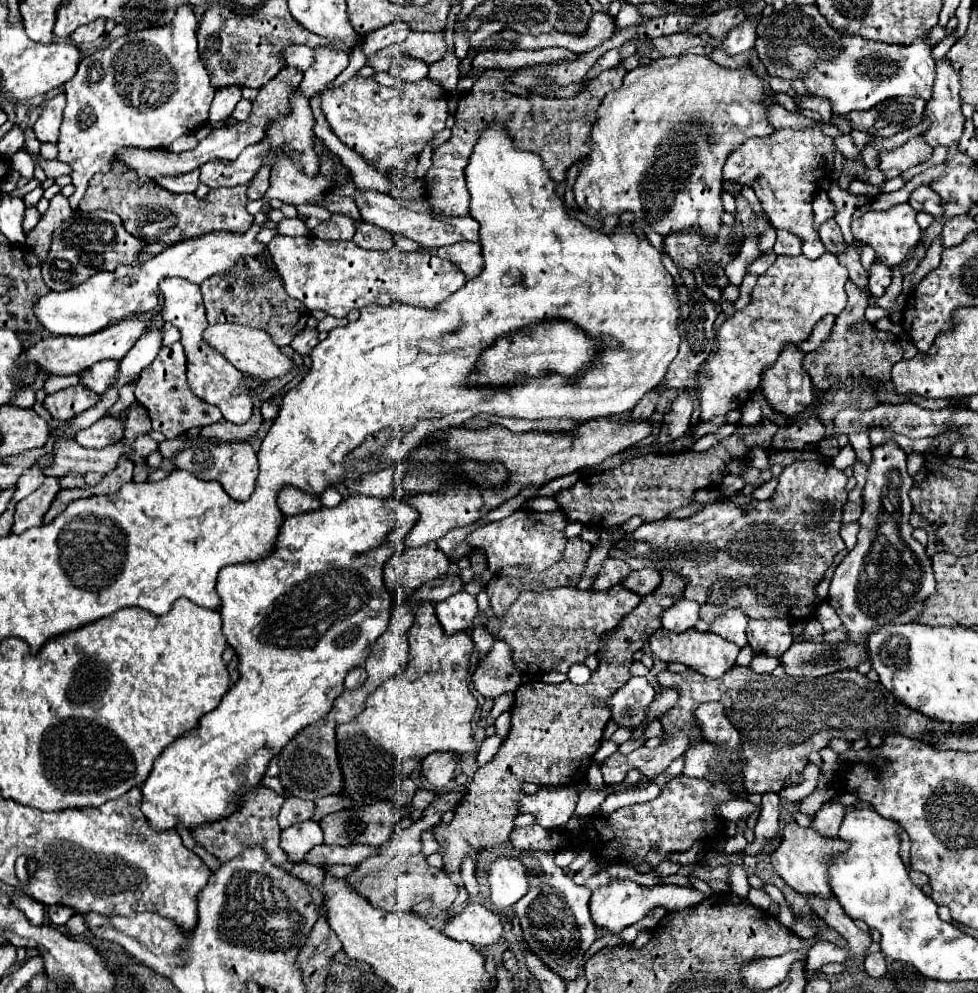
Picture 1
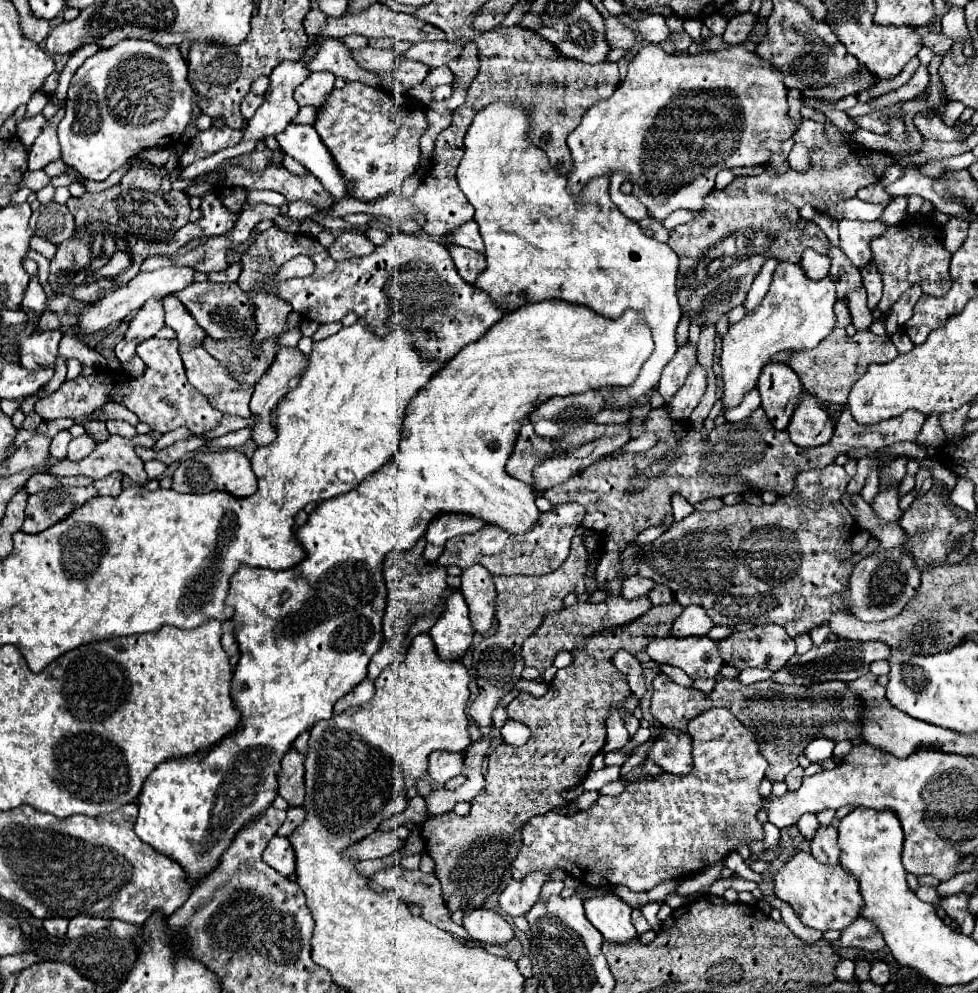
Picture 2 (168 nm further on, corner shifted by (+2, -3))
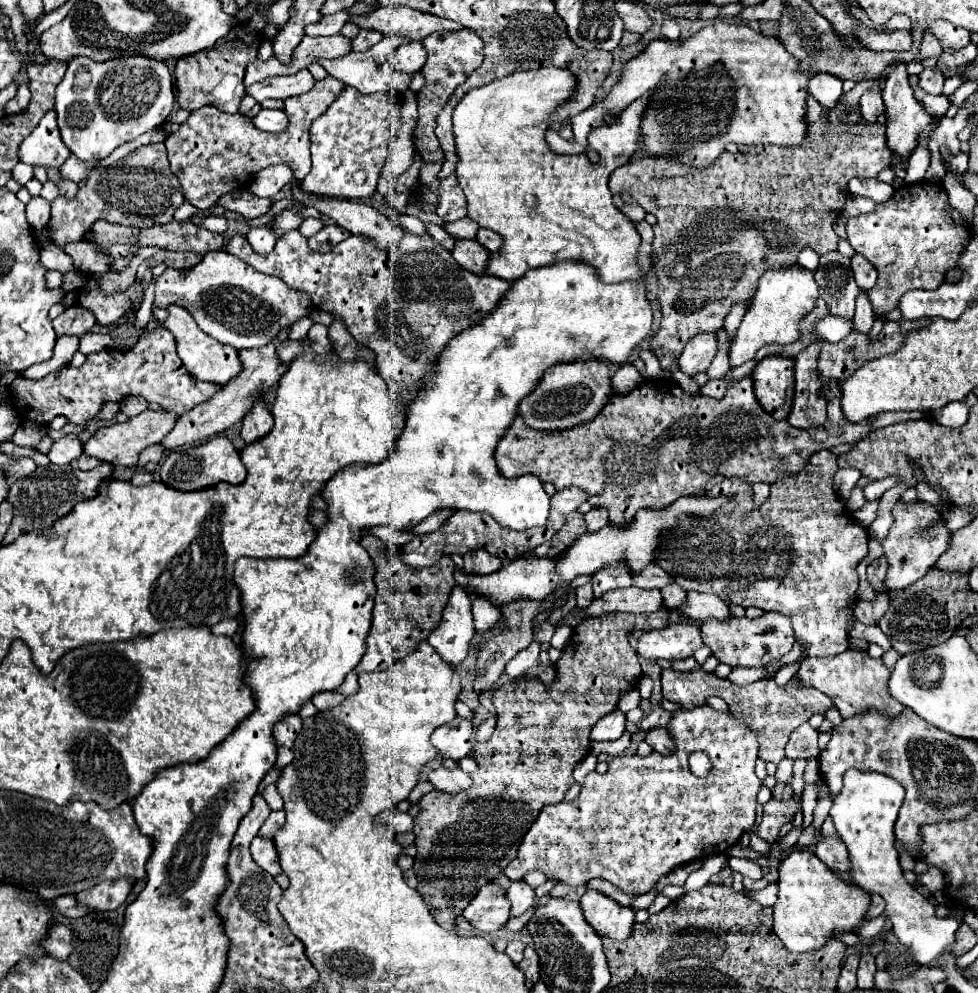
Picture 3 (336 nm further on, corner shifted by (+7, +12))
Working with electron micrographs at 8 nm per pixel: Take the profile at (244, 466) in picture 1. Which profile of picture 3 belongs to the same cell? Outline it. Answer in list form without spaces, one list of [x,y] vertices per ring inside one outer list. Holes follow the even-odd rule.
[[[222,435],[212,437],[202,445],[170,451],[162,463],[162,469],[160,469],[160,481],[172,489],[178,489],[178,491],[200,491],[200,489],[214,487],[218,483],[238,485],[244,479],[246,479],[246,467],[242,465],[240,455],[234,449],[232,441]]]

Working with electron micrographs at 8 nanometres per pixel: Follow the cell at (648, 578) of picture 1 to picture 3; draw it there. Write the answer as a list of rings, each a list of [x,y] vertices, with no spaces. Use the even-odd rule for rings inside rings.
[[[670,583],[662,589],[662,597],[664,597],[664,607],[680,609],[684,605],[684,601],[688,599],[688,593],[684,589],[680,589],[680,585]]]

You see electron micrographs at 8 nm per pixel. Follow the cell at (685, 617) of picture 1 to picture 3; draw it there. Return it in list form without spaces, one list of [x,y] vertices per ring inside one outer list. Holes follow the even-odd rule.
[[[688,593],[688,601],[684,607],[680,607],[680,613],[696,619],[696,621],[706,621],[706,619],[718,619],[718,621],[728,621],[730,615],[730,605],[720,601],[714,593]]]

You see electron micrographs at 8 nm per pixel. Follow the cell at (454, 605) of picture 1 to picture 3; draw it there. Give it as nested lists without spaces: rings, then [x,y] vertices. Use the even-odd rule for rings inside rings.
[[[454,587],[446,609],[442,611],[442,621],[438,629],[430,633],[428,643],[444,661],[448,661],[452,667],[458,667],[468,655],[472,637],[474,623],[470,611],[470,595],[462,587]]]

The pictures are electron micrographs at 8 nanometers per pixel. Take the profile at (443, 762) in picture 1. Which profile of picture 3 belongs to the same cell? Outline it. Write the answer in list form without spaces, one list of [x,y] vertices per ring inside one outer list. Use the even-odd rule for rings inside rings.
[[[454,717],[448,725],[442,725],[432,733],[432,745],[438,749],[442,757],[450,759],[462,759],[472,751],[472,721]]]

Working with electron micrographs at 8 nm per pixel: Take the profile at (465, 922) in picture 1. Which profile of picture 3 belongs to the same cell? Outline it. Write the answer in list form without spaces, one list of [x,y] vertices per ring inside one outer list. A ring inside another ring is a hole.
[[[496,883],[484,885],[462,915],[480,933],[502,929],[510,917],[510,901],[506,891]]]

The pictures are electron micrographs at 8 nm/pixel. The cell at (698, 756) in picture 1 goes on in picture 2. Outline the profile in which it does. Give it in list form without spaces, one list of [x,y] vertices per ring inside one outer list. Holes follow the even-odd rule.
[[[661,728],[659,738],[649,748],[647,758],[661,766],[669,774],[689,774],[693,768],[693,740],[689,732],[673,732],[673,728]]]

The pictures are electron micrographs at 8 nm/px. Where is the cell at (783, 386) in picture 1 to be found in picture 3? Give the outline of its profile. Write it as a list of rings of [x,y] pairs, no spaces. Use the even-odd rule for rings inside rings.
[[[764,357],[754,373],[754,395],[762,409],[774,419],[786,419],[794,397],[794,359],[790,357]]]

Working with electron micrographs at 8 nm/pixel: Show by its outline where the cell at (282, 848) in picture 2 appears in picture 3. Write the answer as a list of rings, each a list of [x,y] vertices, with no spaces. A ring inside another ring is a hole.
[[[256,837],[252,841],[252,859],[266,871],[270,873],[272,877],[280,875],[280,865],[278,865],[278,855],[276,855],[276,849],[274,849],[274,843],[268,841],[268,839],[262,839],[262,837]]]

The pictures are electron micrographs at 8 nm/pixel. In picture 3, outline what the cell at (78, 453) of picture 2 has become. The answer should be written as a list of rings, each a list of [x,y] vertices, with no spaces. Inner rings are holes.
[[[76,435],[62,437],[48,451],[48,459],[54,465],[68,465],[72,459],[78,459],[80,455],[82,455],[82,443]]]

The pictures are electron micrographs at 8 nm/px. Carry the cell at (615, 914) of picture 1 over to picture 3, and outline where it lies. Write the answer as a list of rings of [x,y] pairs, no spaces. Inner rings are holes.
[[[586,891],[580,899],[580,909],[586,923],[590,923],[602,937],[624,941],[636,923],[634,911],[630,907],[620,907],[612,899],[602,897],[598,891]]]

